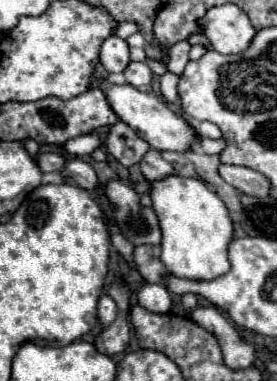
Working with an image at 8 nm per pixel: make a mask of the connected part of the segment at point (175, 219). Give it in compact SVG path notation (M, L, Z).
M166 175L150 183L150 199L162 227L160 259L172 275L210 281L230 269L226 251L232 241L232 219L224 201L202 179Z

